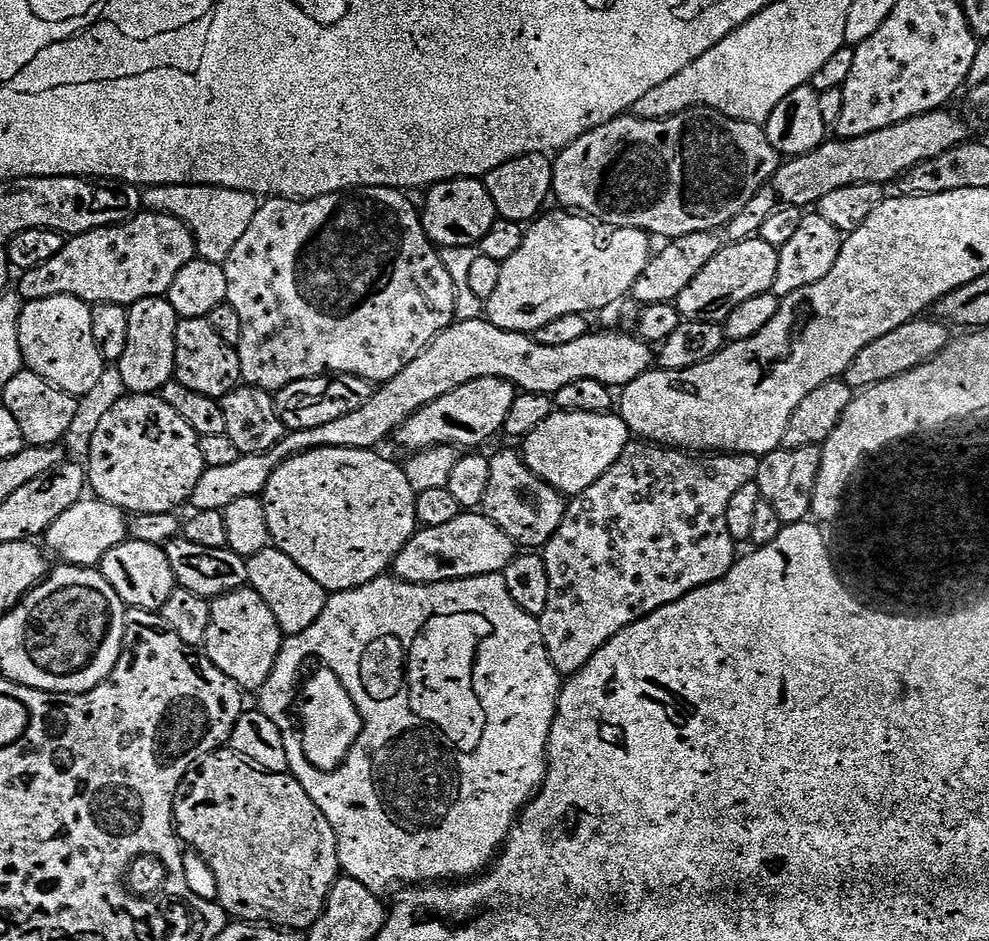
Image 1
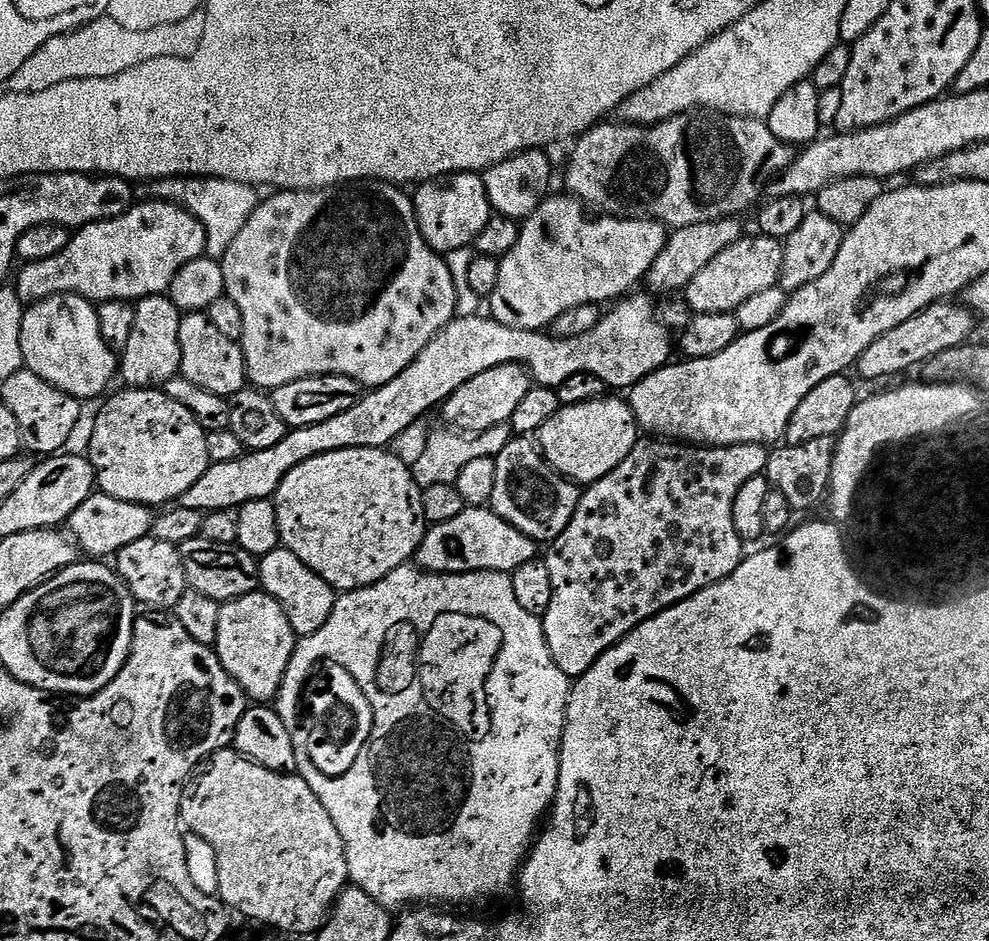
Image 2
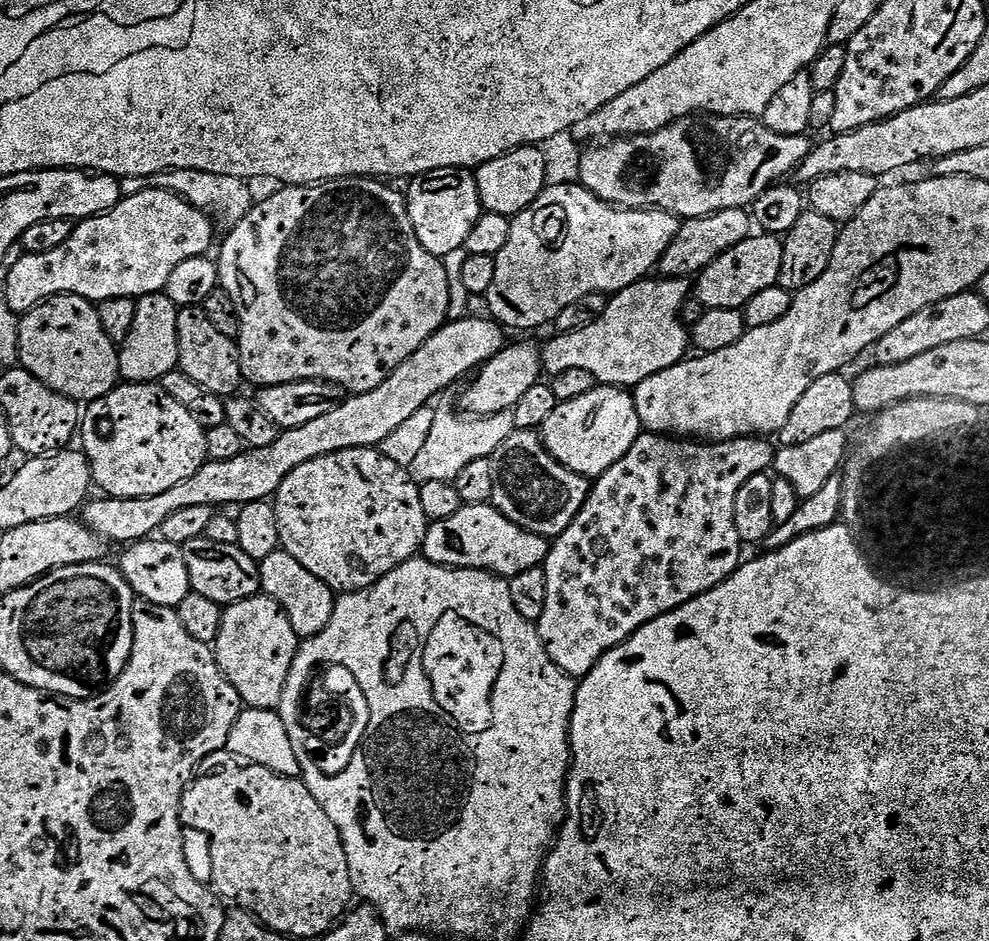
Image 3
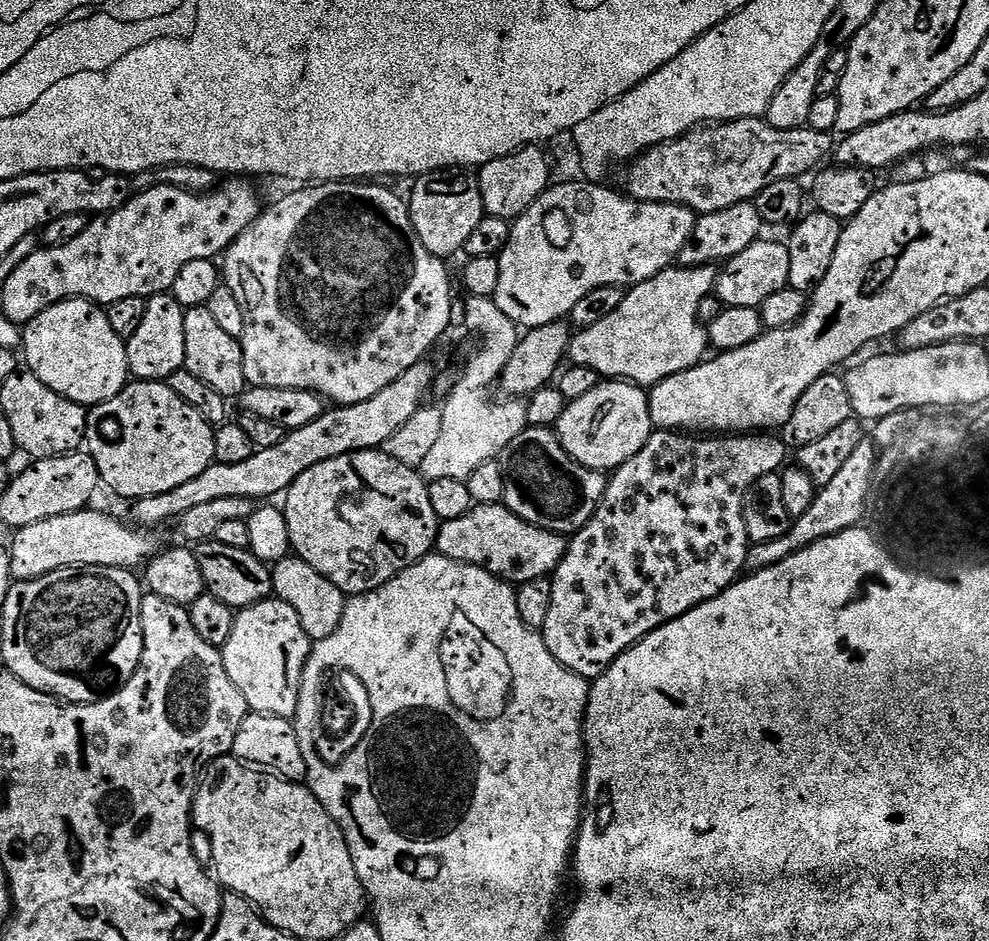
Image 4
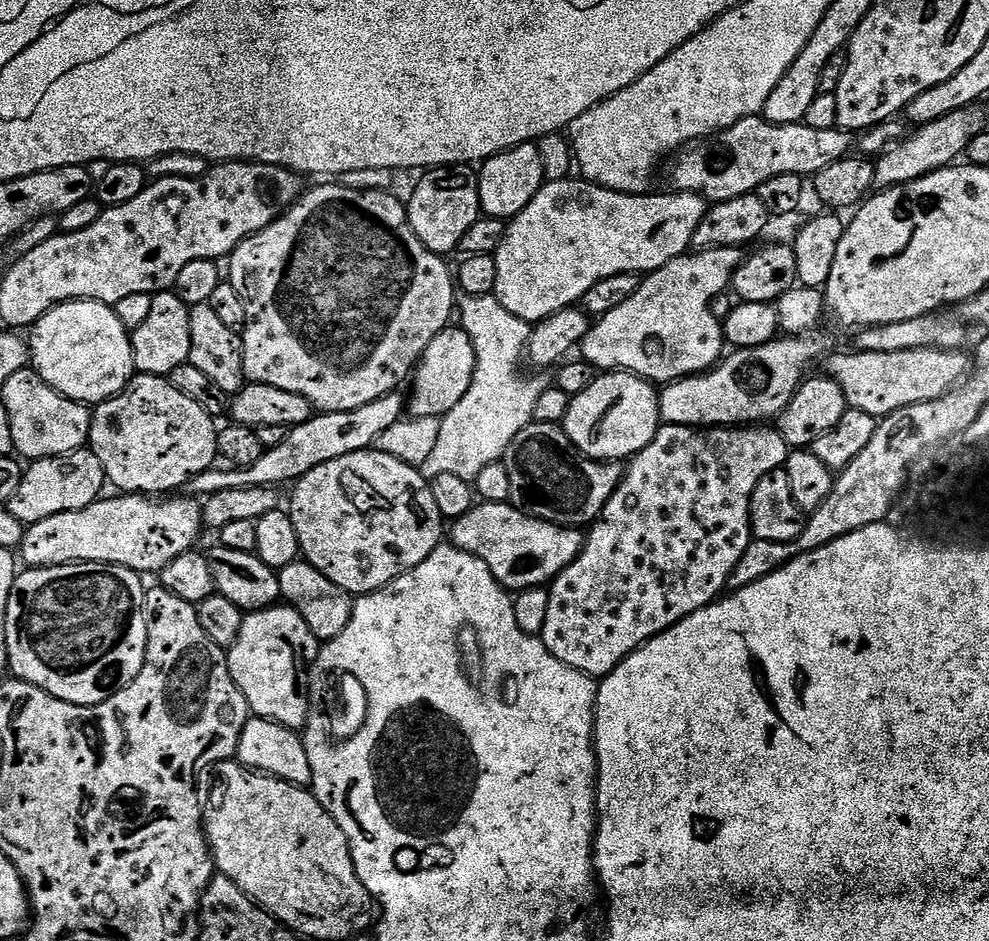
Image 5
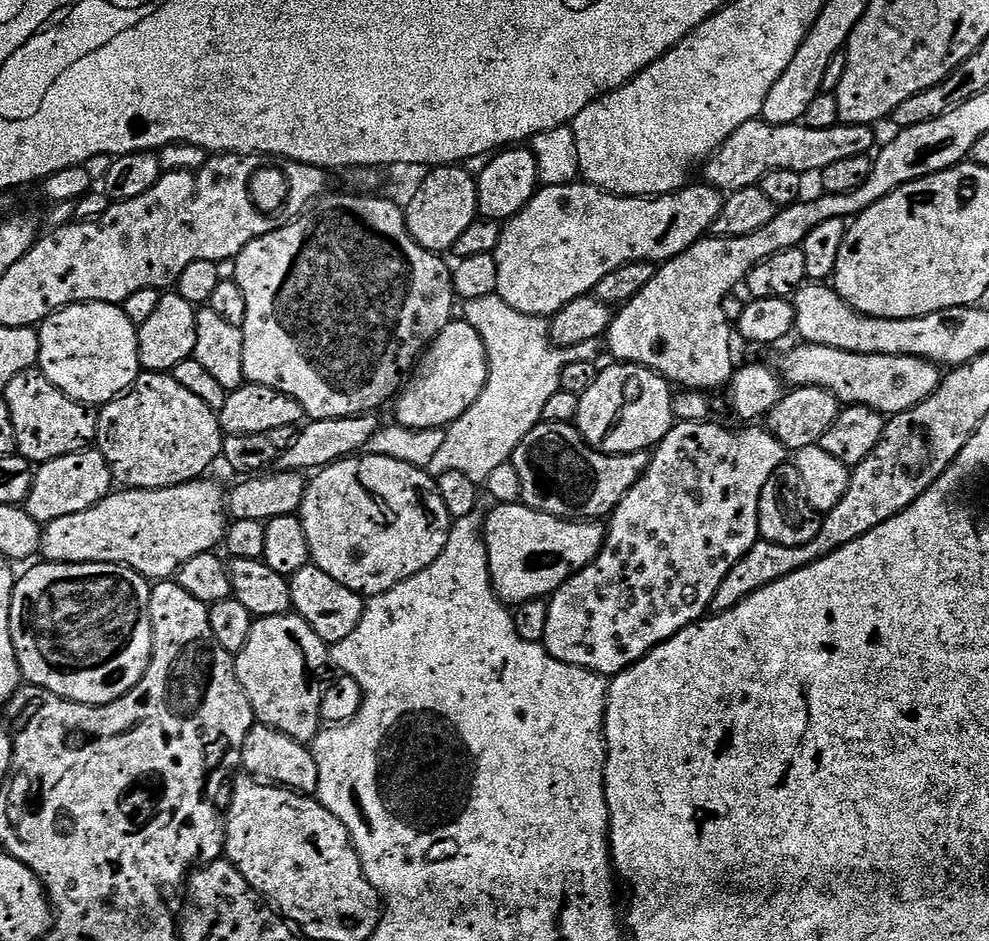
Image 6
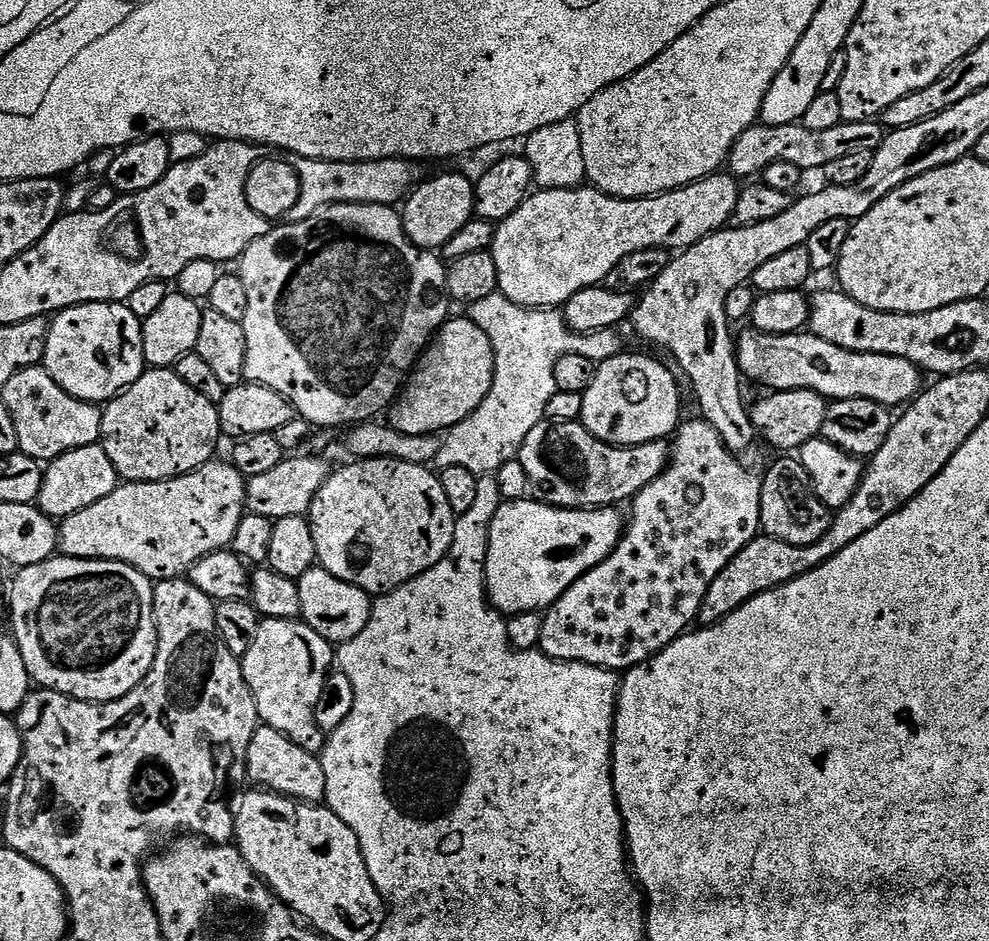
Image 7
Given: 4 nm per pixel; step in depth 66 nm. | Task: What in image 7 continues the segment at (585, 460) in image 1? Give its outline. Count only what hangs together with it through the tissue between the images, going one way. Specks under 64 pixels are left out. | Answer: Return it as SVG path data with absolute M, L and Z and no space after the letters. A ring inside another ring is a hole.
M629 350L602 361L594 382L584 393L579 423L594 438L618 446L638 446L642 442L668 440L681 423L682 399L677 373L652 356L635 356Z

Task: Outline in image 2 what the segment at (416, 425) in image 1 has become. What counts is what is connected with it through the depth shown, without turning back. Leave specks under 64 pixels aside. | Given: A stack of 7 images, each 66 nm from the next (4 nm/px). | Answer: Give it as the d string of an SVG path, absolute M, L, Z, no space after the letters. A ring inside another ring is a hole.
M514 364L494 366L486 370L486 374L478 374L470 378L442 405L444 420L449 429L460 434L479 434L490 430L499 424L511 421L514 409L522 403L522 398L534 387L534 381L528 374L528 369Z

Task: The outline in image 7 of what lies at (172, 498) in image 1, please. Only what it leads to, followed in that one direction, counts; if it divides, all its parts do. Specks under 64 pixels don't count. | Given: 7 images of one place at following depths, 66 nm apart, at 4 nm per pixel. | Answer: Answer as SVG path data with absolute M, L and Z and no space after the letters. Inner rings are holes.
M148 368L120 395L107 401L102 411L104 417L99 443L106 450L110 462L114 462L117 477L124 482L144 484L185 476L209 463L222 441L219 407L212 404L210 398L202 398L198 390L186 386L186 382L182 382L182 378L178 378L176 371L170 368Z

